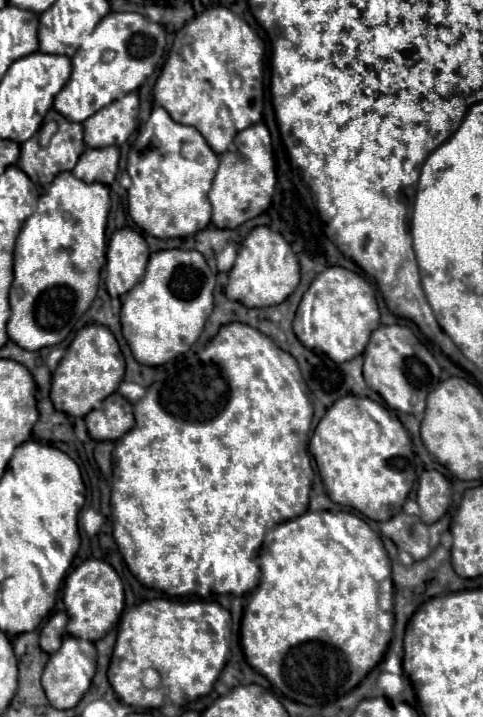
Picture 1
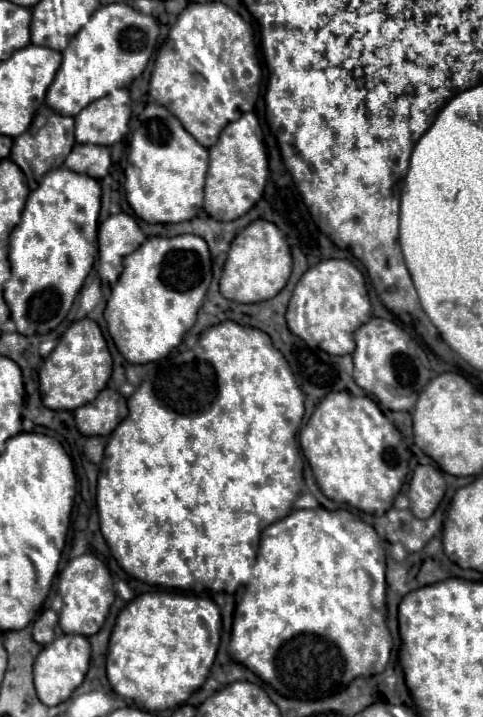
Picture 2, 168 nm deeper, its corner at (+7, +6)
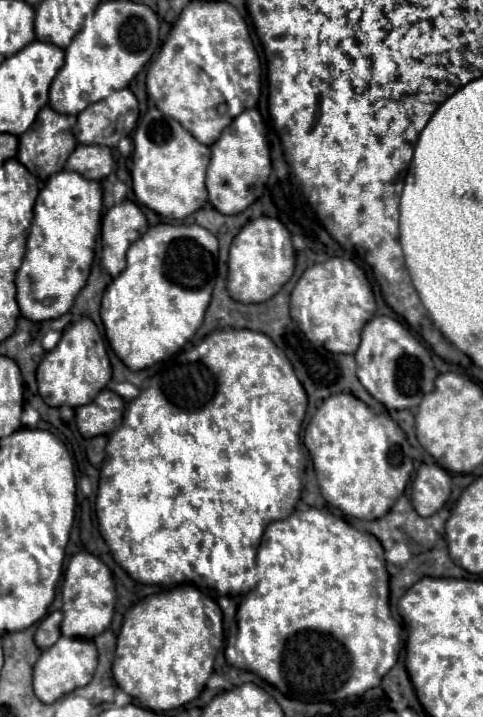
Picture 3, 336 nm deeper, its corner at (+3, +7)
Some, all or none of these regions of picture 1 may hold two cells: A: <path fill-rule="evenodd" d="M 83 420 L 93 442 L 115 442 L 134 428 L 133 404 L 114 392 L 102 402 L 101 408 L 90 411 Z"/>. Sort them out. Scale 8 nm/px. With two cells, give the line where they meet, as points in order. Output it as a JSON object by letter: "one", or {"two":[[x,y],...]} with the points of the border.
{"A":"one"}

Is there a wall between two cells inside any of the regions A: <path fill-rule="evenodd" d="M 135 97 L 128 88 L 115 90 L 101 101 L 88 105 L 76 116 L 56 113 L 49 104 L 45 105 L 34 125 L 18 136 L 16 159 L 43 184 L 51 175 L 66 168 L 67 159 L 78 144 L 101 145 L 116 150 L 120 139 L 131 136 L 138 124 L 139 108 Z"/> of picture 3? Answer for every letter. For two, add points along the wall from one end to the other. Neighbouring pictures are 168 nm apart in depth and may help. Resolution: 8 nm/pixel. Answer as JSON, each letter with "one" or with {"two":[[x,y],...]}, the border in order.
{"A":{"two":[[76,115],[76,120],[71,130],[78,143]]}}

